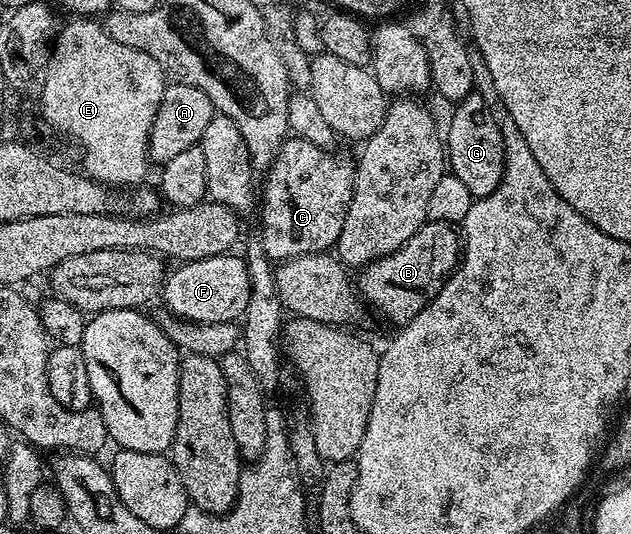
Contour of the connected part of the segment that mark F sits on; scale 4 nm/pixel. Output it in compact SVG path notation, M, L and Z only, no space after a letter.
M224 255L180 264L176 273L166 274L161 288L161 300L166 308L184 321L201 323L238 322L249 303L249 271L242 256Z

